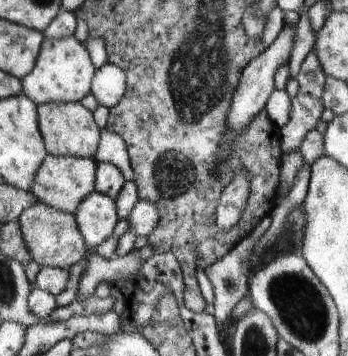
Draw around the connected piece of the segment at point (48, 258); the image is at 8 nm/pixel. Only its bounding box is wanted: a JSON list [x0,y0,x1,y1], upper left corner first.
[17,202,89,270]

